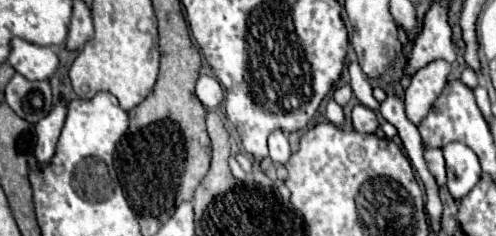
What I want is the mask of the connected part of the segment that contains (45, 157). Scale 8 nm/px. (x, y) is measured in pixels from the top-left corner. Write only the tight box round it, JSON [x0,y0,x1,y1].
[34,96,66,164]

